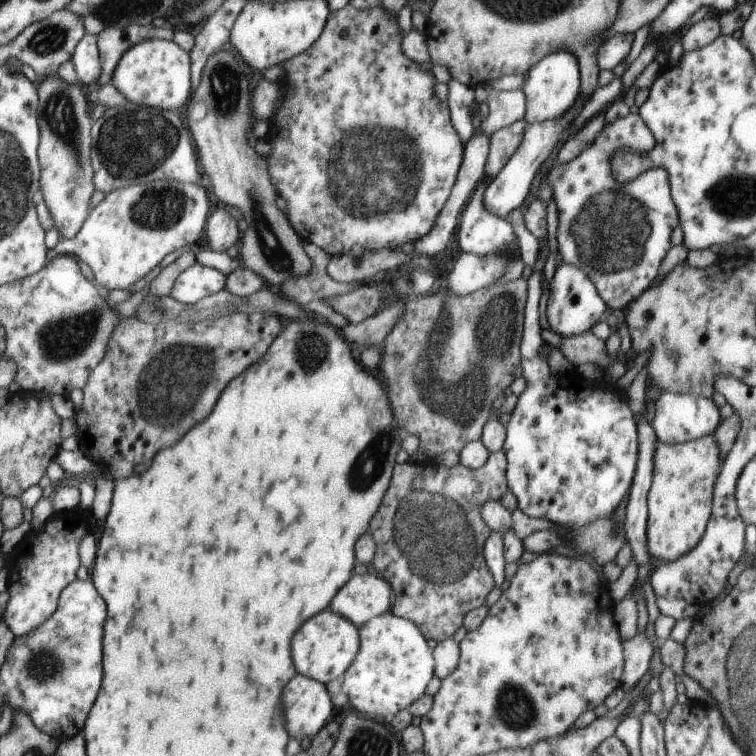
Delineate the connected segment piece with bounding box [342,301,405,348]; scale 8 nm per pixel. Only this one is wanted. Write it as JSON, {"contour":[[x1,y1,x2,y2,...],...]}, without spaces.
{"contour":[[398,301,389,308,374,316,368,317,361,323,348,323,342,328,343,338,348,342,356,342,360,346,381,347,394,326,400,322,405,313,405,302]]}

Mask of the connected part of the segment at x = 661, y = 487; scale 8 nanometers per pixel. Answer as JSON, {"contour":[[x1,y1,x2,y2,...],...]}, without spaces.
{"contour":[[714,434,678,444,656,440,654,474,646,498,646,540,648,552,656,563,674,562,690,553,700,542,710,520,714,487,722,463]]}

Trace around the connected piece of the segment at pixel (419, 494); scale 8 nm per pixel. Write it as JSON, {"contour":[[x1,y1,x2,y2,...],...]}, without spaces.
{"contour":[[503,450,490,453,486,464,478,469,460,463,447,467,433,460,396,463,394,466,390,488,370,520,368,532,376,543,371,569,390,583,393,594,391,611,414,622,426,640,442,642,453,638,464,624,465,616,484,605,486,596,496,585,482,552,492,530,484,522,480,510,490,500,500,501,508,490,506,470,507,460]]}

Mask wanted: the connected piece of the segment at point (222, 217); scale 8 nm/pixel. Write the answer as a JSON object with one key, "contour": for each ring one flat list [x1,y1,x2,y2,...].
{"contour":[[216,208,208,218,206,236,212,252,226,252,241,238,237,220,226,208]]}

